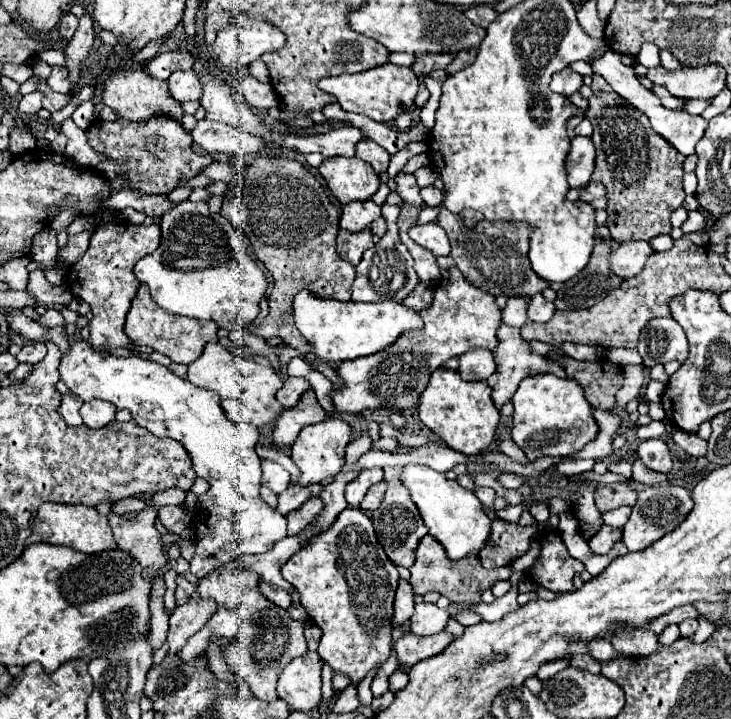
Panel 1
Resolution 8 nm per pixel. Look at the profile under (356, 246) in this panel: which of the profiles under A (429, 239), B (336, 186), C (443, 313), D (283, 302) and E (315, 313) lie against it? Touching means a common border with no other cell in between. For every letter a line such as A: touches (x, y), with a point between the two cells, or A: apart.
A: apart
B: apart
C: apart
D: touches (337, 252)
E: apart

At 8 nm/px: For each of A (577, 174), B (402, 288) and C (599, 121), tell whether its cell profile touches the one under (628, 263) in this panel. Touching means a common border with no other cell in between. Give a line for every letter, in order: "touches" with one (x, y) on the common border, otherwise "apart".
A: apart
B: apart
C: touches (630, 241)

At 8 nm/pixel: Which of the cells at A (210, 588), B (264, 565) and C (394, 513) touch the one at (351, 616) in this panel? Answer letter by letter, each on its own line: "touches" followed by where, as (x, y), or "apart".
A: apart
B: touches (281, 572)
C: touches (380, 543)

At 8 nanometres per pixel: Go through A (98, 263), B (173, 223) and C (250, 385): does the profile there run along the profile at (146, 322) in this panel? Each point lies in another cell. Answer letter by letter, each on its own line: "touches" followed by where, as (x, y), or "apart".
A: touches (127, 313)
B: touches (174, 313)
C: touches (202, 351)

